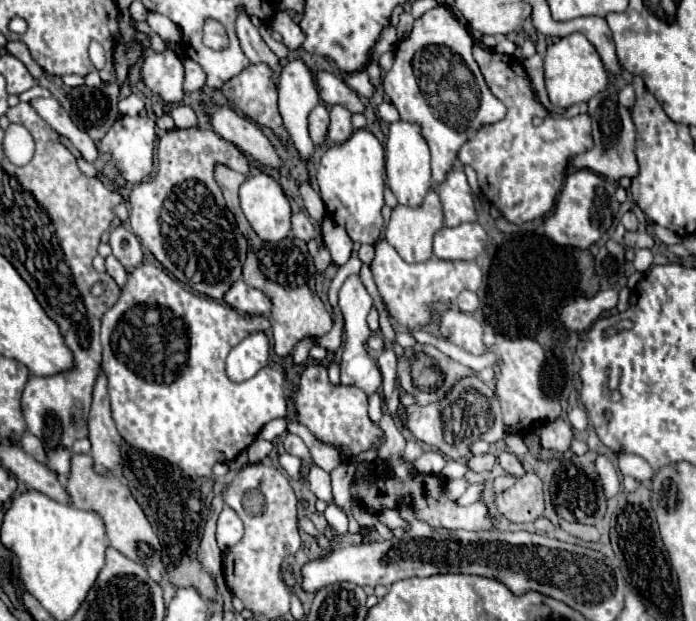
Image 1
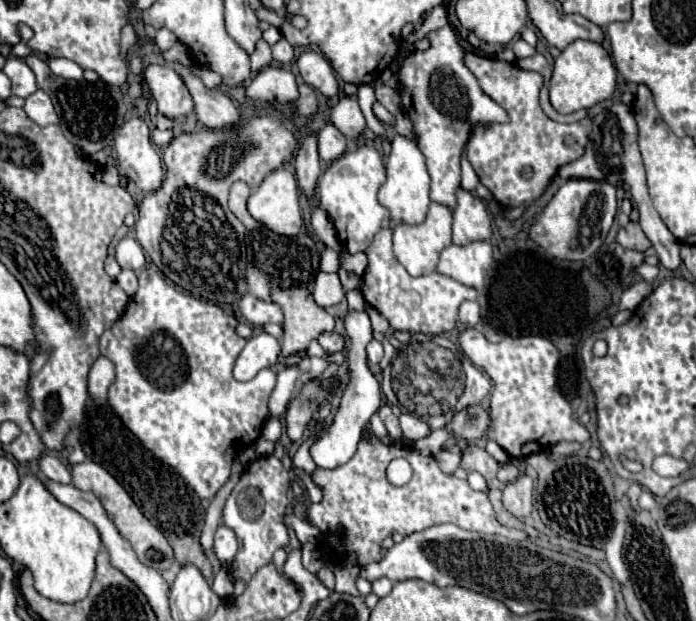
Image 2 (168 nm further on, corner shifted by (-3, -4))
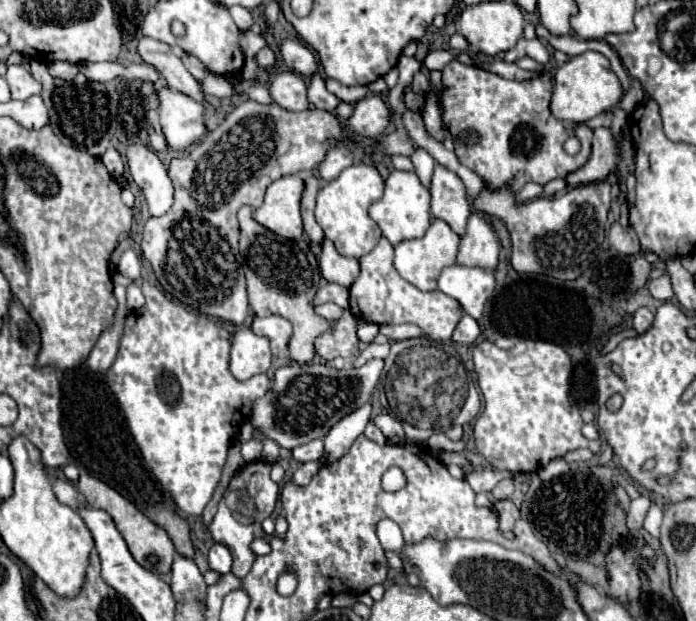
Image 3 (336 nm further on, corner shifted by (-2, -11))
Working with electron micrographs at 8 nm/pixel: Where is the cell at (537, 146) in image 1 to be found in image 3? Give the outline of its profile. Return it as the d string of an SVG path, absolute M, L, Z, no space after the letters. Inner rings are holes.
M452 61L444 67L444 87L446 87L444 99L442 99L444 123L454 139L454 153L462 165L466 165L468 169L472 169L482 177L482 181L488 185L490 191L510 187L514 193L518 193L528 181L546 185L550 179L556 179L556 177L564 179L568 173L580 169L590 157L592 129L588 129L586 125L576 127L576 137L582 143L580 153L574 157L564 153L562 145L568 135L562 121L552 117L548 109L550 97L552 97L552 79L546 73L530 81L510 81L486 69Z

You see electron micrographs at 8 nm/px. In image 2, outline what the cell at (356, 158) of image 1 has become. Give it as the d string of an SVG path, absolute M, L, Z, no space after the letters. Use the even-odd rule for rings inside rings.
M359 146L355 152L345 152L341 158L337 158L327 170L325 174L319 178L317 182L317 190L319 190L319 200L321 200L321 208L327 212L327 216L331 218L331 222L335 224L337 228L337 234L339 234L339 240L341 244L351 252L363 252L373 236L387 228L389 226L389 210L383 208L379 202L377 202L377 190L381 188L381 184L385 182L385 164L383 164L383 158L379 156L379 152L373 148L373 146Z

